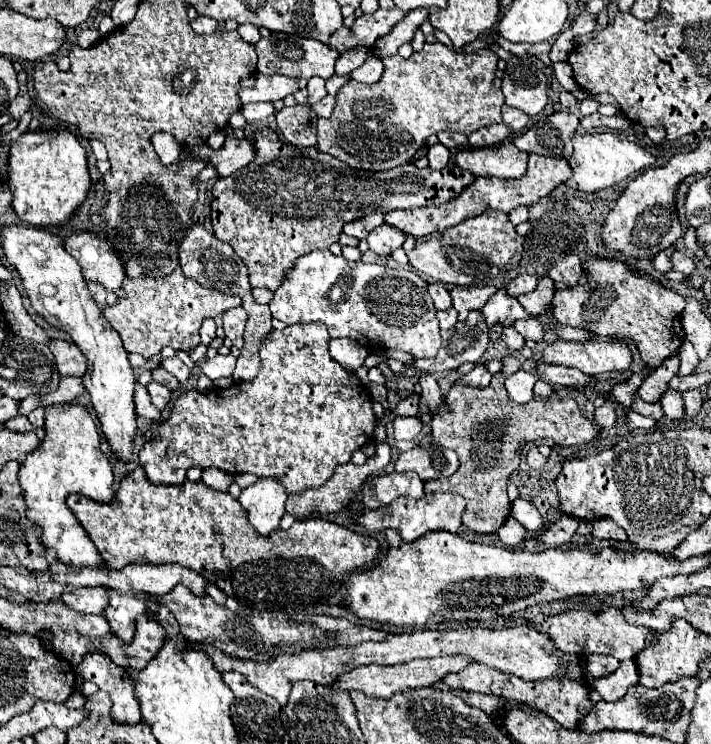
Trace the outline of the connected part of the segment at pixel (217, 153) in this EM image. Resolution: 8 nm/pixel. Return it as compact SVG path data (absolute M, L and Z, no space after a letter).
M231 128L225 130L225 136L227 136L227 140L221 150L213 150L207 144L191 150L195 156L207 158L209 164L213 164L217 168L219 176L231 176L233 172L243 170L247 164L251 164L251 160L255 160L253 142L249 142L247 138L235 140L231 134Z

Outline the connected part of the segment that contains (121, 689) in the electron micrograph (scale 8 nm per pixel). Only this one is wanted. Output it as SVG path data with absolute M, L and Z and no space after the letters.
M87 652L83 662L75 666L75 672L111 696L111 720L115 720L115 724L137 724L141 720L139 702L133 694L133 682L123 678L125 668L111 664L103 652Z

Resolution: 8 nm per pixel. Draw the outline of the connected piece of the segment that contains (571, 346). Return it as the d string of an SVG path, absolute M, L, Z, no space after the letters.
M559 340L543 350L543 362L579 368L589 376L601 372L623 372L631 364L627 344L611 342L567 342Z

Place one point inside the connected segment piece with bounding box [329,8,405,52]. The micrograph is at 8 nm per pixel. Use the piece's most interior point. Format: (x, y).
(365, 30)

